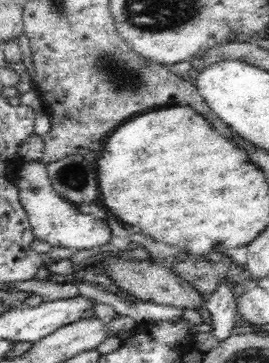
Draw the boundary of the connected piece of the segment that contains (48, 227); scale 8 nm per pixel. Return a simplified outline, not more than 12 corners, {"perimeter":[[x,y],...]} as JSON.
{"perimeter":[[41,160],[24,162],[19,201],[35,237],[89,250],[111,241],[105,220],[55,191]]}

